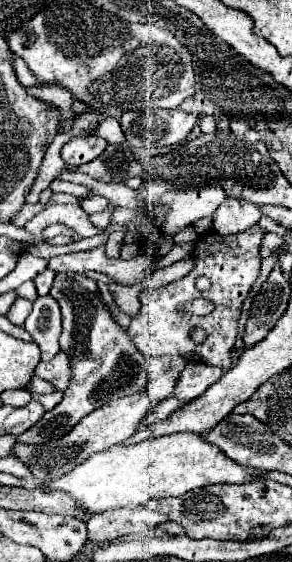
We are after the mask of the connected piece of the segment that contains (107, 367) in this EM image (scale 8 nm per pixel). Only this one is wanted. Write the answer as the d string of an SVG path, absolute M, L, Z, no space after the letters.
M60 272L54 278L50 296L62 308L60 348L72 358L74 374L62 402L46 412L30 430L16 436L16 440L22 444L46 444L50 440L62 438L80 422L80 418L84 418L98 406L110 402L112 398L124 398L142 392L148 386L150 378L146 356L138 348L134 348L128 334L112 320L110 312L102 304L94 280L86 278L84 274Z

